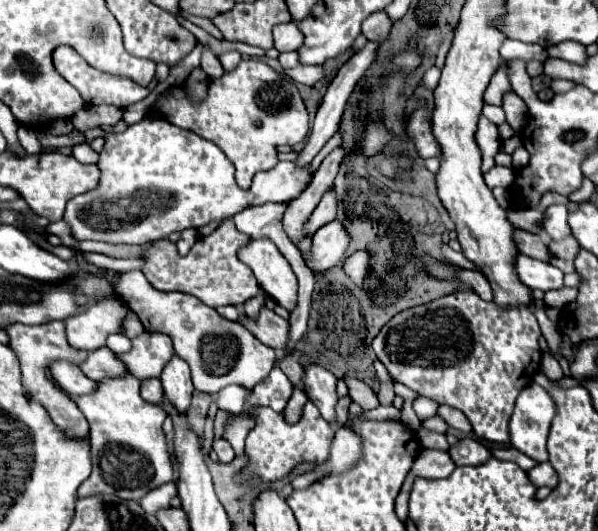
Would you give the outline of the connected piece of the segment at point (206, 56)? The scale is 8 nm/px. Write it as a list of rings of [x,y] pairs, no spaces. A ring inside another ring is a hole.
[[[205,45],[203,46],[200,67],[210,79],[220,78],[224,72],[218,57],[216,57]]]

